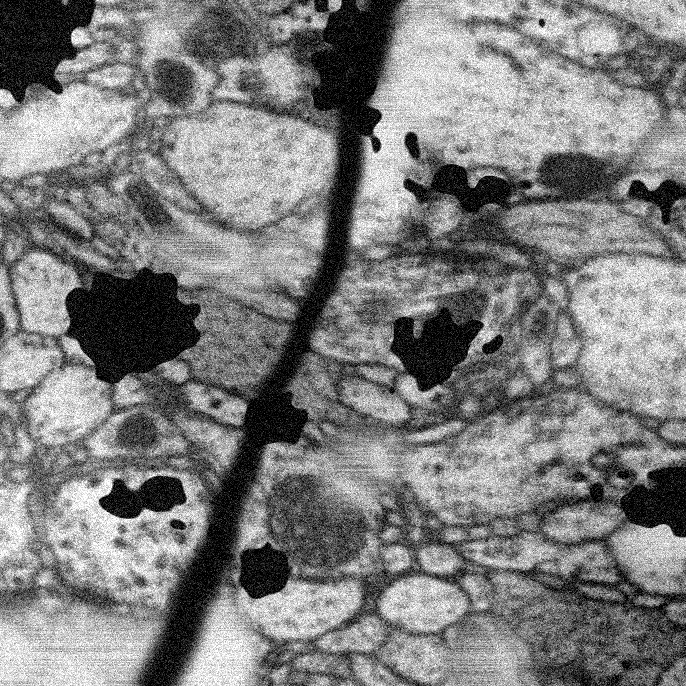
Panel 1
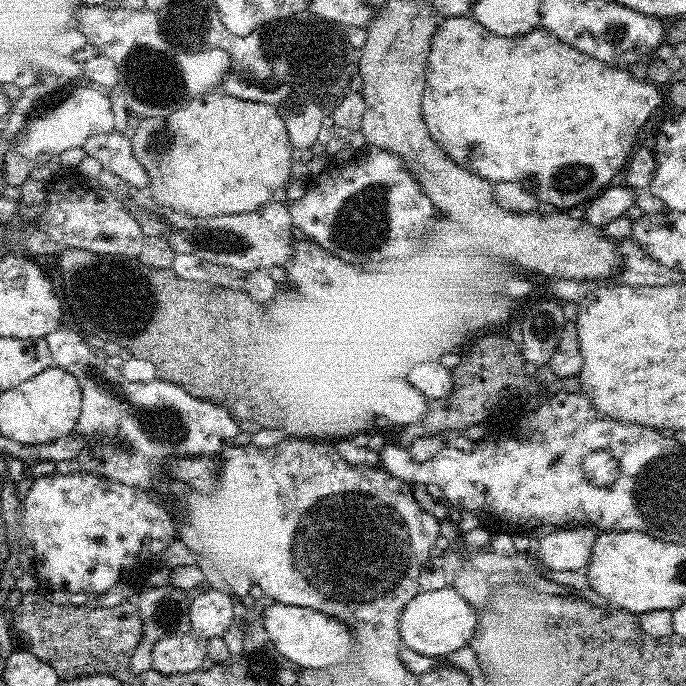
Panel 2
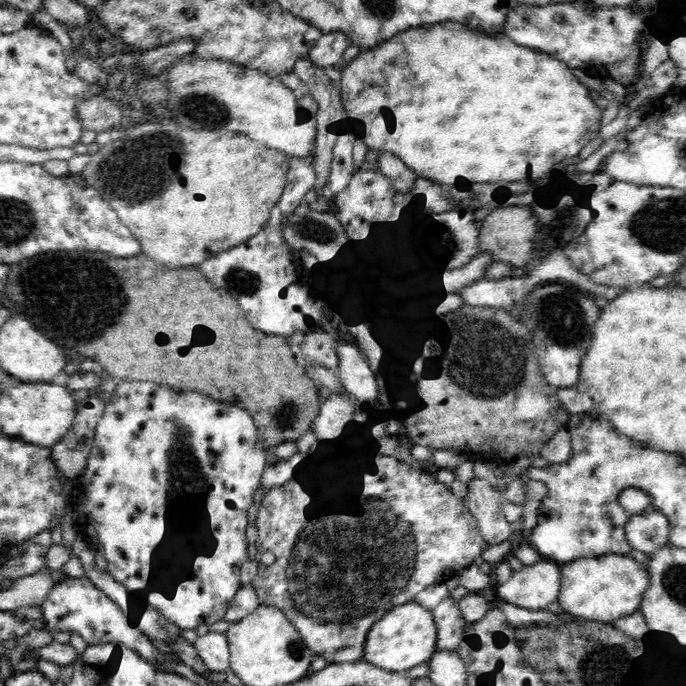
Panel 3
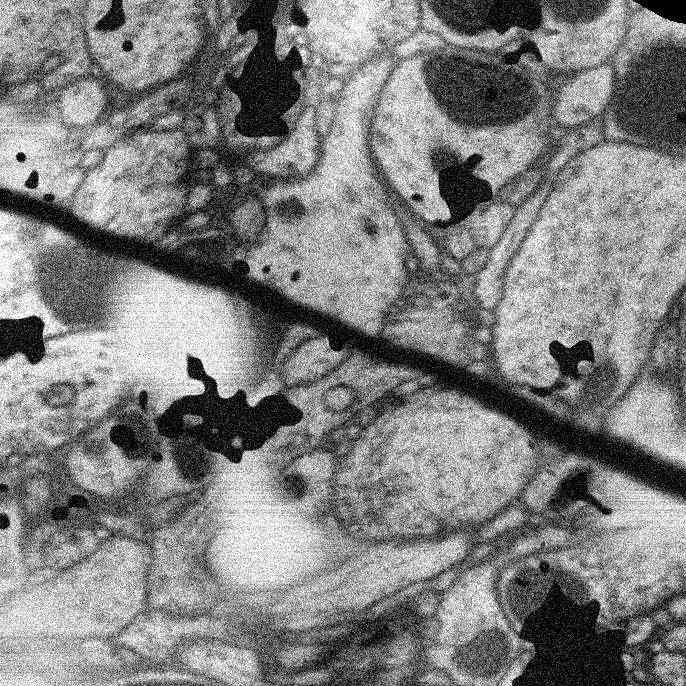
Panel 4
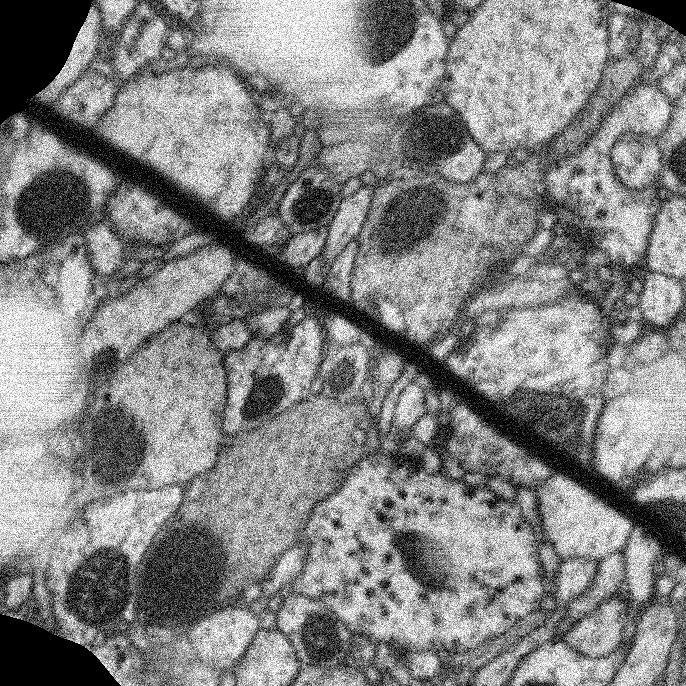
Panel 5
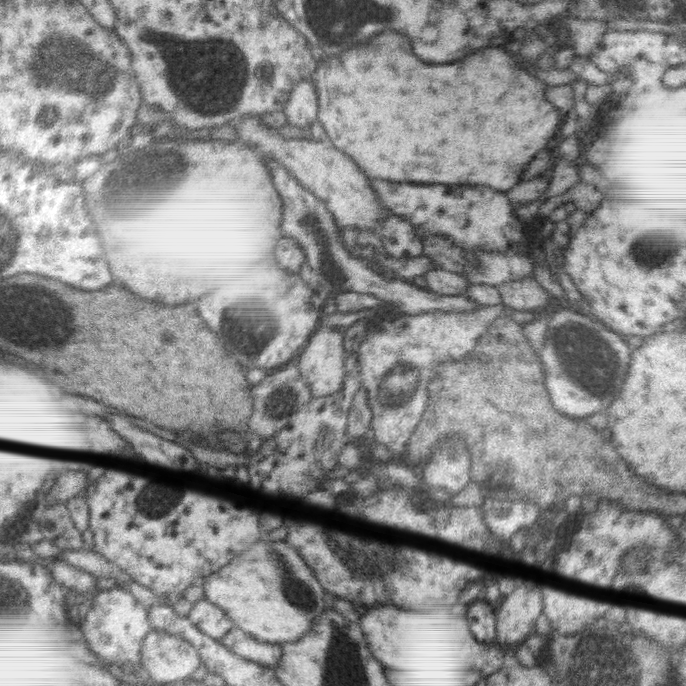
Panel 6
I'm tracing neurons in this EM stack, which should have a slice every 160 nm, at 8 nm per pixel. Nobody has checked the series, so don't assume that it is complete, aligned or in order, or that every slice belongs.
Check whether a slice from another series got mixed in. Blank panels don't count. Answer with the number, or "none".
4

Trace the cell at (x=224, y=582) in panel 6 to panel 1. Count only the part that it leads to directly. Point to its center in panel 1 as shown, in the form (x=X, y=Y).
(x=284, y=611)

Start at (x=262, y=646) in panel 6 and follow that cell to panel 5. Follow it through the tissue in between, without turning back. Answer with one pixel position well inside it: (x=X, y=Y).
(x=612, y=572)

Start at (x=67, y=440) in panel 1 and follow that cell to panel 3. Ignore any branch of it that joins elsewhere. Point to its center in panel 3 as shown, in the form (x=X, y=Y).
(x=39, y=414)

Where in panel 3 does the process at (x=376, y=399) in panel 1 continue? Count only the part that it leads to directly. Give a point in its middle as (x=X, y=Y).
(x=358, y=379)

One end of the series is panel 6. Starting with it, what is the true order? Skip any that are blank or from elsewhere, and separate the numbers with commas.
6, 5, 3, 2, 1

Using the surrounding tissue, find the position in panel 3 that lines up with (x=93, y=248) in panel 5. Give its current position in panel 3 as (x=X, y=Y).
(x=312, y=60)

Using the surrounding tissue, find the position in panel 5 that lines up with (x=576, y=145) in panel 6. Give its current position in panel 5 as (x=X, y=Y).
(x=247, y=82)

